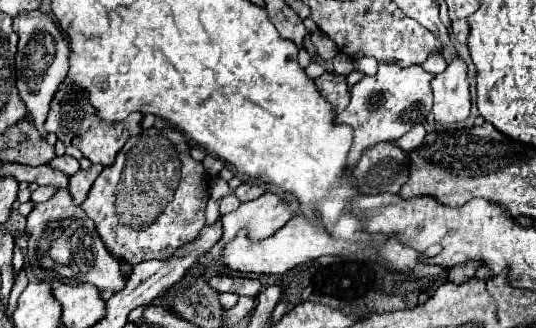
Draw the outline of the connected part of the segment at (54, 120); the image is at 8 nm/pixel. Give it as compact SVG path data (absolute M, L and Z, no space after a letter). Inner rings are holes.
M63 85L63 87L59 87L59 91L55 93L55 97L51 101L51 111L49 111L45 129L47 129L47 133L55 133L65 145L75 145L83 153L83 157L87 157L91 163L101 163L103 167L109 167L115 163L115 155L121 151L125 141L129 137L141 133L141 119L143 119L141 113L133 113L125 121L105 123L93 115L91 105L83 97L71 93Z

